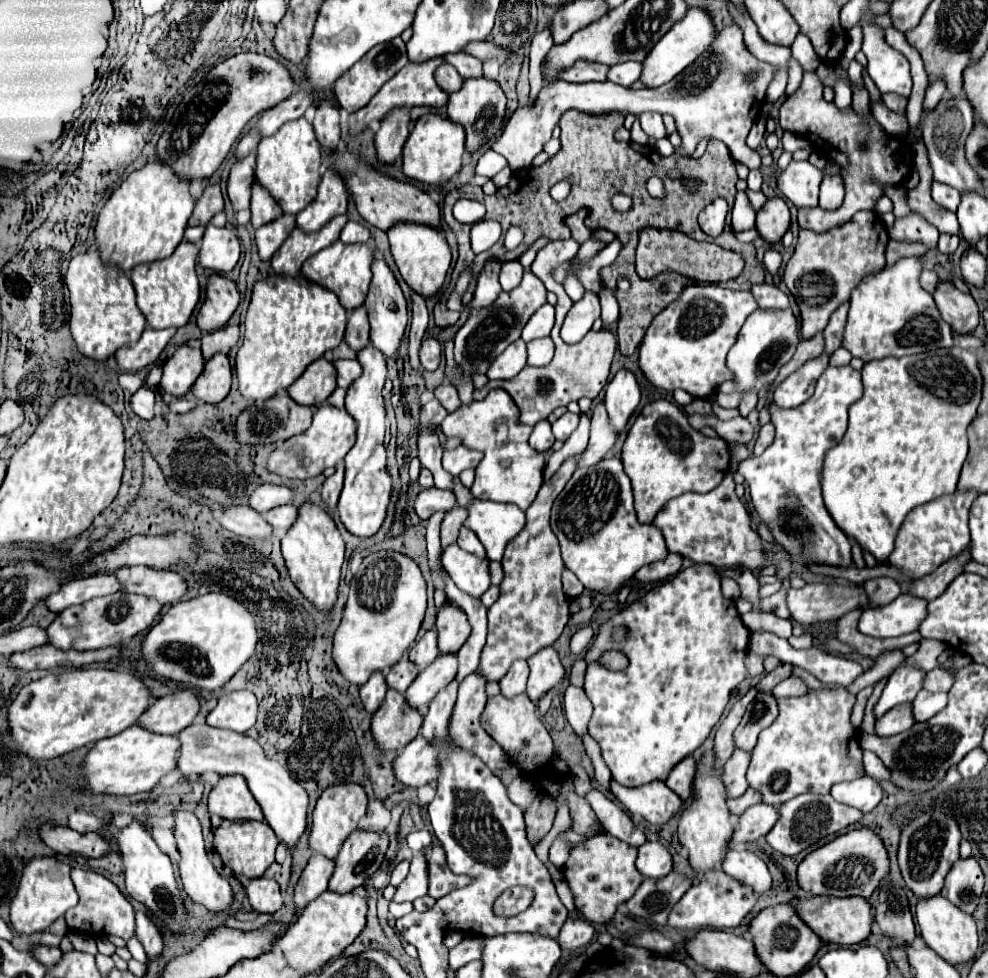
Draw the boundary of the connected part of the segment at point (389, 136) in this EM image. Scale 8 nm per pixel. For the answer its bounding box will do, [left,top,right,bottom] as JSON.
[375,108,411,164]

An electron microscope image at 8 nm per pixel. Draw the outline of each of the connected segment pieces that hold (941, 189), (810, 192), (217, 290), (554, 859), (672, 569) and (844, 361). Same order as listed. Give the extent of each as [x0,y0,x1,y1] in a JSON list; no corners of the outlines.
[[931,182,961,212],[777,162,821,208],[197,274,239,332],[549,838,571,868],[633,554,683,584],[829,348,851,366]]

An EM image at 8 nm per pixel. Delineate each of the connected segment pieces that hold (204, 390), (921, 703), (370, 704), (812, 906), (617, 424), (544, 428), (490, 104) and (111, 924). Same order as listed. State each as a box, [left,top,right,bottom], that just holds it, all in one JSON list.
[[191,354,231,404],[913,690,947,722],[359,672,387,712],[797,896,873,946],[603,370,639,434],[529,420,555,454],[447,76,505,152],[65,870,135,940]]

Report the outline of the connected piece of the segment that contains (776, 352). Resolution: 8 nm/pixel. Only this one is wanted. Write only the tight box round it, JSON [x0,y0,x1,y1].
[717,308,799,408]

